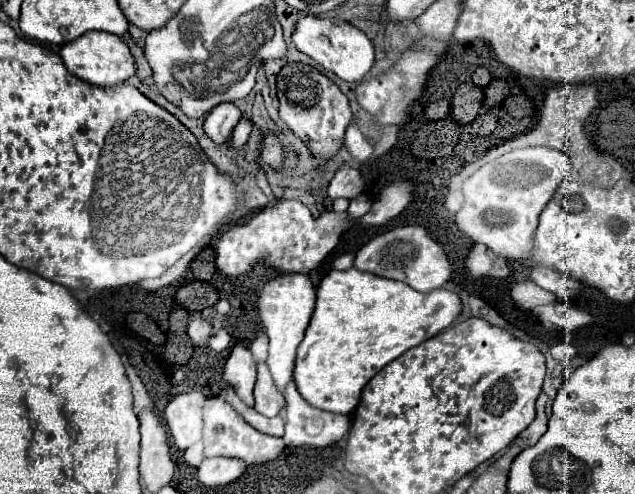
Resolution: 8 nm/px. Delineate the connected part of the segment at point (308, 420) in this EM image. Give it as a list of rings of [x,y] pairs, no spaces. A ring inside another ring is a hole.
[[[294,384],[286,388],[286,434],[288,446],[330,446],[348,430],[348,416],[330,414],[310,406]]]

